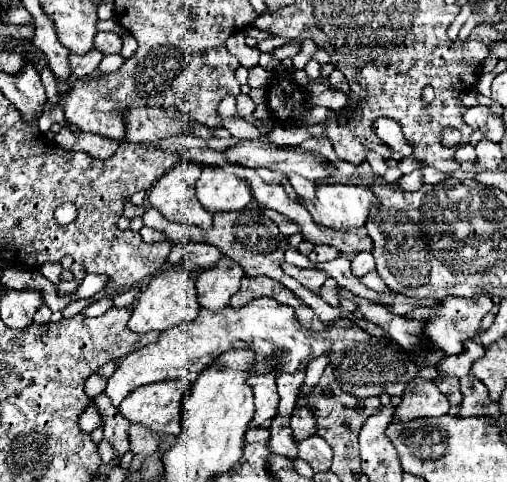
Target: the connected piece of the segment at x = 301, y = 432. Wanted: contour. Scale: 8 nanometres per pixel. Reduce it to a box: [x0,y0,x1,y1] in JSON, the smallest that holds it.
[291,408,317,440]

